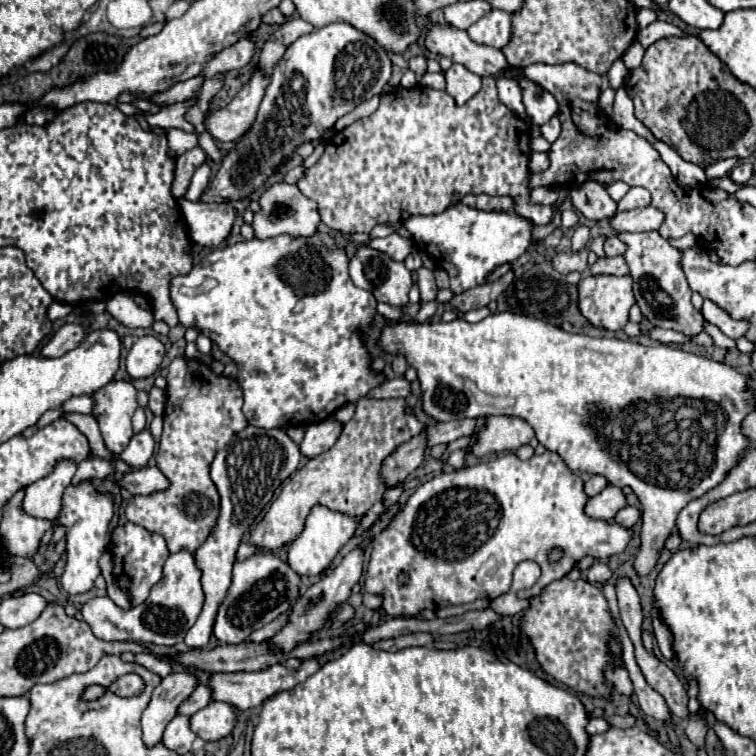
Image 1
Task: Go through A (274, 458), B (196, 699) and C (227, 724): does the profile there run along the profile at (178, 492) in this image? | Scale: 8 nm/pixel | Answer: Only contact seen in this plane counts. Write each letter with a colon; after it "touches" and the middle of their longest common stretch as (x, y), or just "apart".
A: touches (215, 485)
B: apart
C: apart

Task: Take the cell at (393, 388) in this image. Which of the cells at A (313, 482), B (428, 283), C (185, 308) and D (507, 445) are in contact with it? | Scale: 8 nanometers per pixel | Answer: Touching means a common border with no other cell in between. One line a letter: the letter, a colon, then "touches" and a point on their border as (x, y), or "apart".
A: touches (385, 398)
B: apart
C: touches (376, 386)
D: apart

